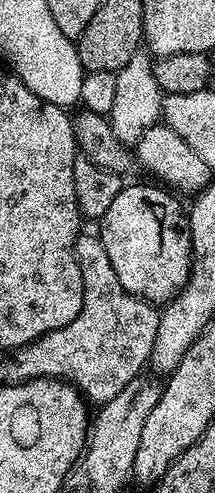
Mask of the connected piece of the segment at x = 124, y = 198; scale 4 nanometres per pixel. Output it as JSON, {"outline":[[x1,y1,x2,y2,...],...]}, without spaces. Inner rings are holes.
{"outline":[[128,184,120,191,101,218,101,240,125,291,142,301,166,303,182,291,190,273,188,214,166,188,151,185]]}

